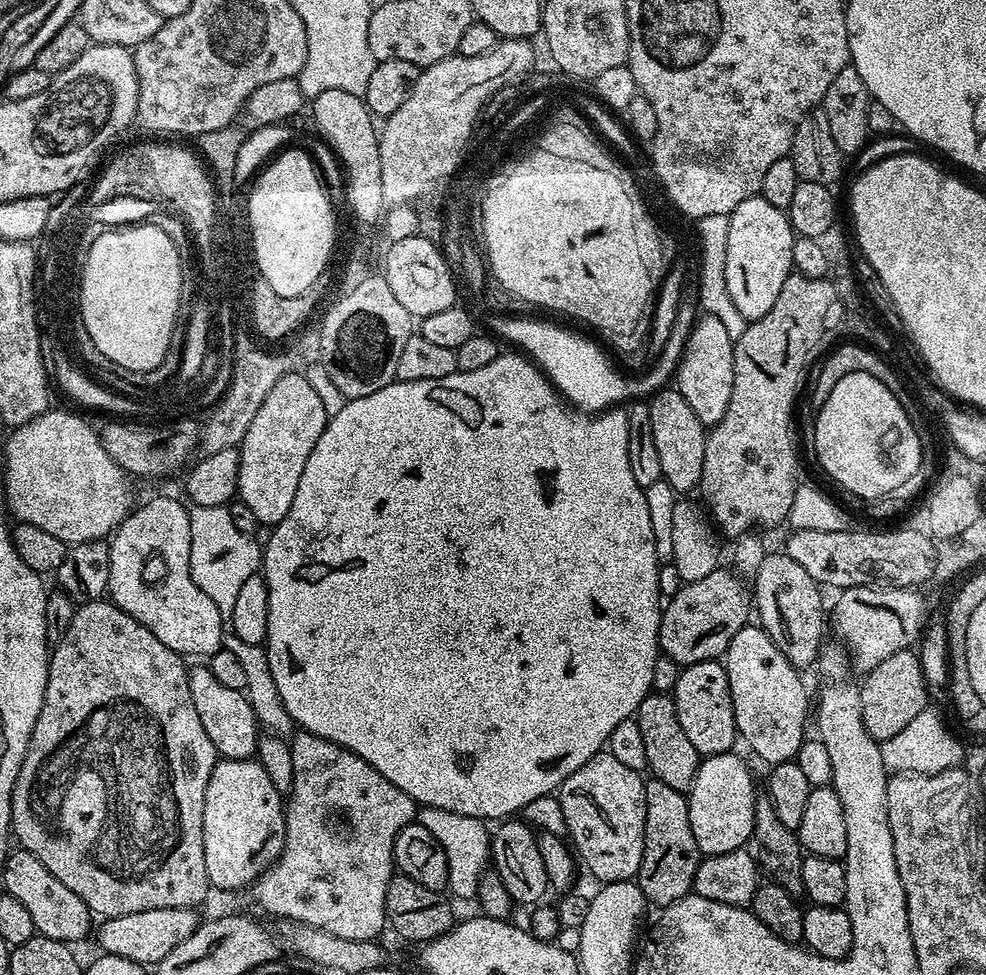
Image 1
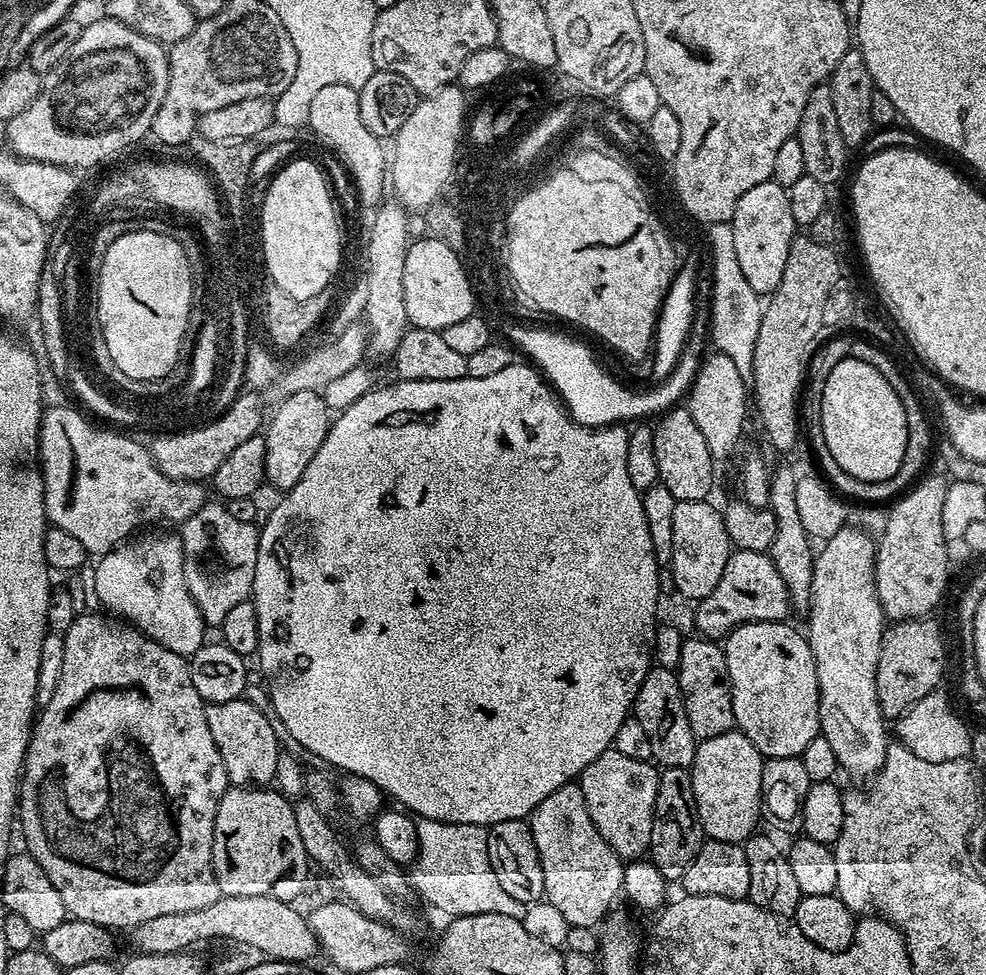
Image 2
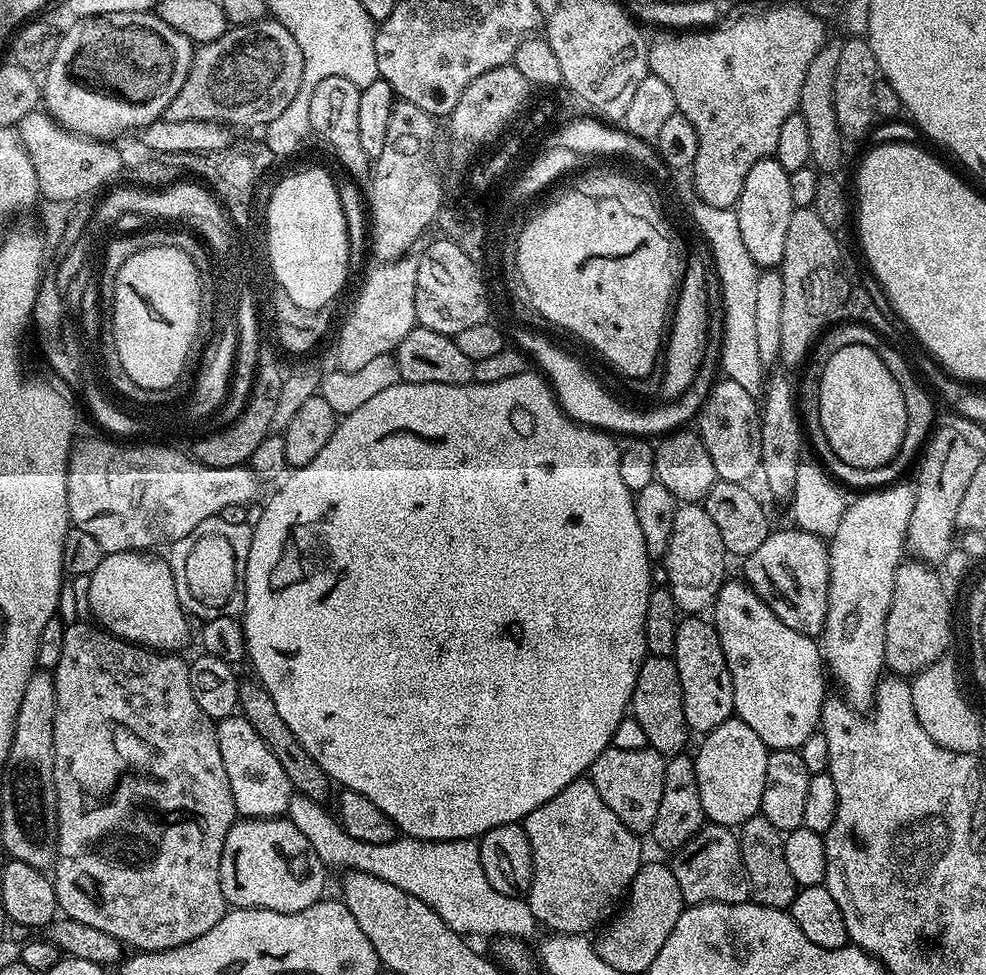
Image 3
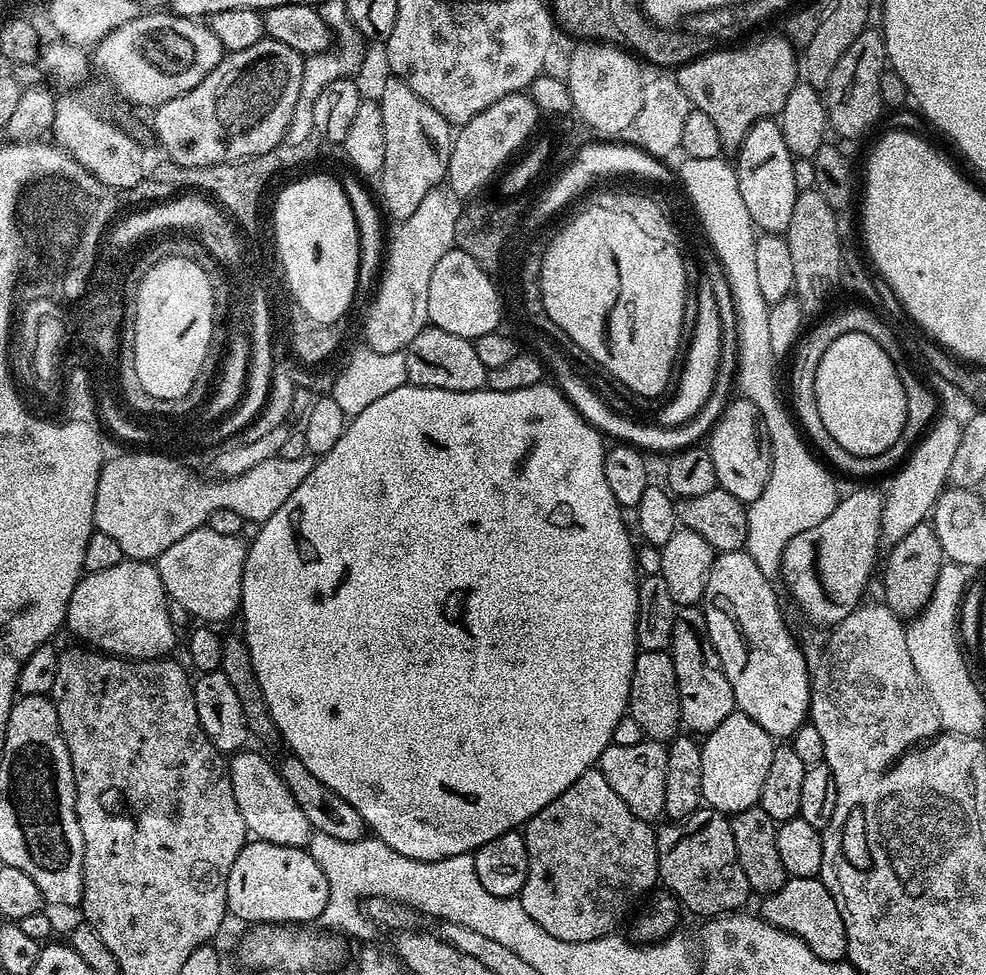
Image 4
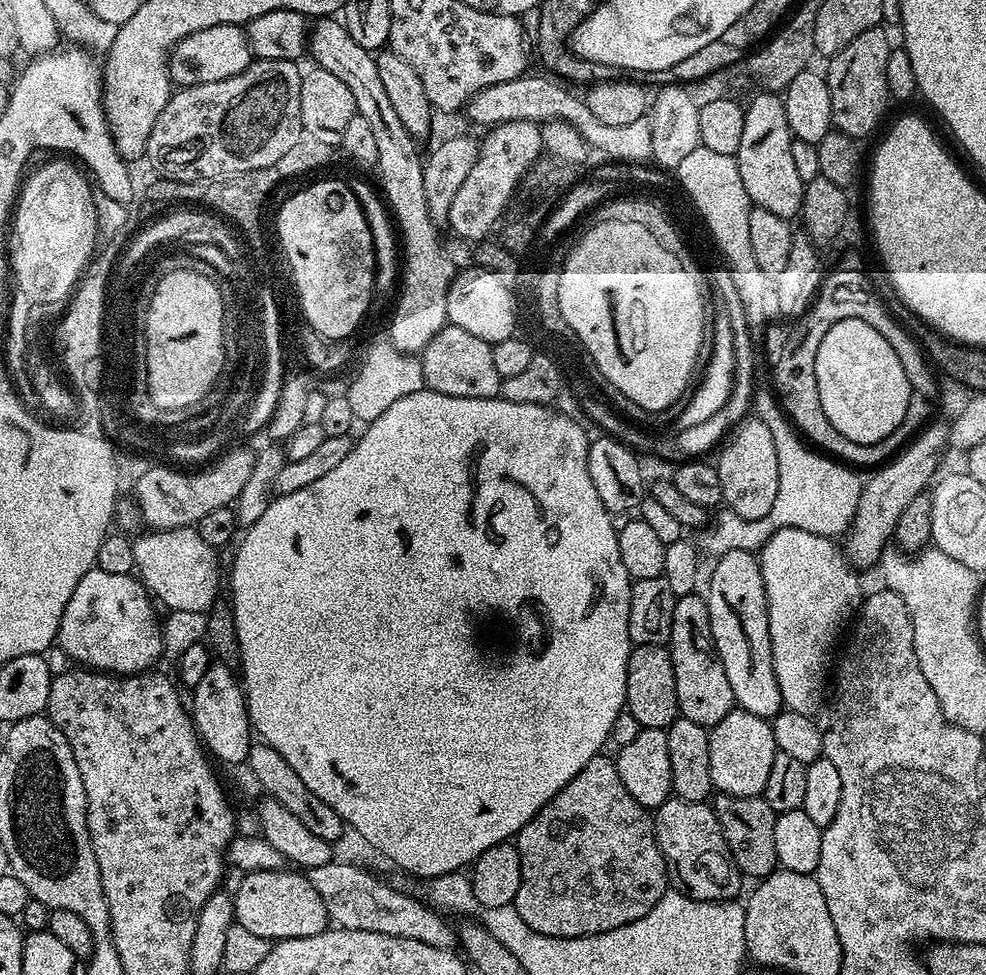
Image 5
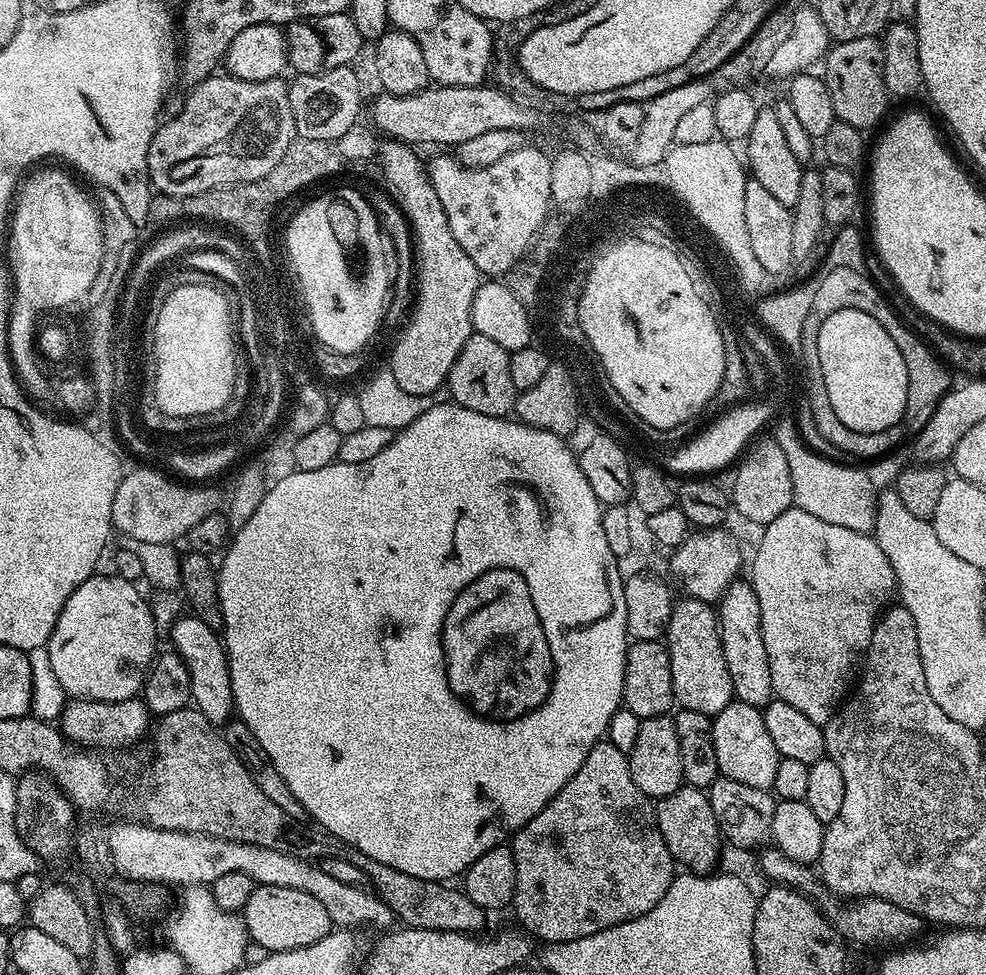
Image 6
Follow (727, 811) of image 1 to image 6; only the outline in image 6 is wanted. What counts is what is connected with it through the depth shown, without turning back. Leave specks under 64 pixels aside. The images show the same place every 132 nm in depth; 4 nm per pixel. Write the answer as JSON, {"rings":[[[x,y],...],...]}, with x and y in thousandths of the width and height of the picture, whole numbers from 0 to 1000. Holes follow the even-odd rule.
{"rings":[[[743,717],[736,728],[729,730],[722,739],[724,753],[724,773],[728,773],[730,795],[744,798],[744,802],[754,802],[756,806],[782,809],[785,793],[789,791],[789,765],[777,749],[774,729],[757,720]]]}

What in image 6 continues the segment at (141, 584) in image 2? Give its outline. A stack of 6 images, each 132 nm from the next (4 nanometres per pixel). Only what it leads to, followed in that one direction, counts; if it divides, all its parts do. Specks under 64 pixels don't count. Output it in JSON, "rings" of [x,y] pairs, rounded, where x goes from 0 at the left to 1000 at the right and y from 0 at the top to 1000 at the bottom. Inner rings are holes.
{"rings":[[[117,589],[101,590],[93,590],[90,595],[83,597],[83,601],[79,601],[79,605],[75,605],[75,609],[71,609],[67,622],[63,622],[63,630],[47,664],[51,671],[51,683],[55,686],[63,708],[70,715],[99,720],[124,720],[143,713],[146,694],[160,669],[160,641],[154,632],[151,616],[138,604],[139,600],[135,596],[126,595]]]}

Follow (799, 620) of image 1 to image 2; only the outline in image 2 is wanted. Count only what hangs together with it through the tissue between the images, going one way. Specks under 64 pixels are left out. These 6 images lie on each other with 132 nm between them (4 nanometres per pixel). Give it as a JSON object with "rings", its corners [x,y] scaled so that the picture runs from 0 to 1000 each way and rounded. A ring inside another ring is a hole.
{"rings":[[[791,480],[782,485],[780,494],[779,521],[787,532],[787,551],[781,563],[781,569],[793,597],[797,597],[799,613],[804,625],[818,625],[824,617],[824,576],[826,573],[825,555],[813,539],[813,530],[809,528],[809,506],[812,497],[807,497],[807,484],[803,480]]]}

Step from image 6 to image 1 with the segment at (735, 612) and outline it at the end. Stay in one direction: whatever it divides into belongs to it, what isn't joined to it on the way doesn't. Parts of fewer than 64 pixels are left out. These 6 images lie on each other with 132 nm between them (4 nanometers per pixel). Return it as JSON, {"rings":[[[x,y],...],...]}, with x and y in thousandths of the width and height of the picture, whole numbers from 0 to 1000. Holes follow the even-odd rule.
{"rings":[[[756,642],[753,646],[748,646],[748,650],[744,650],[744,654],[740,658],[738,666],[734,668],[732,680],[736,687],[736,695],[740,699],[740,716],[744,724],[744,736],[746,737],[746,750],[752,760],[756,759],[759,762],[759,767],[771,779],[776,779],[776,785],[782,786],[792,784],[798,779],[807,778],[807,770],[815,763],[817,752],[815,746],[820,746],[822,743],[822,722],[819,726],[819,706],[815,703],[812,686],[807,685],[799,676],[797,671],[793,671],[793,667],[789,667],[789,663],[781,654],[781,650],[777,650],[774,644],[770,642]]]}

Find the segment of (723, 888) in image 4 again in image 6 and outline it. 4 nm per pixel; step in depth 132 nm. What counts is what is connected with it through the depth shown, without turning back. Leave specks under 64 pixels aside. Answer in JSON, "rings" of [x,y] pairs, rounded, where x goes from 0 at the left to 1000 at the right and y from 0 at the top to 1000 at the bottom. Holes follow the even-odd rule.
{"rings":[[[691,806],[665,825],[665,838],[671,859],[675,859],[677,875],[691,891],[702,896],[718,896],[725,891],[722,889],[730,878],[732,858],[715,809]]]}

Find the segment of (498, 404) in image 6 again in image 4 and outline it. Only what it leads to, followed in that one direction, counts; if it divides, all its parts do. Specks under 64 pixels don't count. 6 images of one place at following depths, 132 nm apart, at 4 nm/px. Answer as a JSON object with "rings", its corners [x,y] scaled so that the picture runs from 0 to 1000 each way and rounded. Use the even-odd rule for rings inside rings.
{"rings":[[[430,335],[427,342],[416,351],[410,361],[410,366],[414,393],[422,394],[425,398],[485,402],[495,393],[496,377],[489,375],[489,370],[485,368],[479,350],[465,347],[465,343],[456,343],[447,336]]]}

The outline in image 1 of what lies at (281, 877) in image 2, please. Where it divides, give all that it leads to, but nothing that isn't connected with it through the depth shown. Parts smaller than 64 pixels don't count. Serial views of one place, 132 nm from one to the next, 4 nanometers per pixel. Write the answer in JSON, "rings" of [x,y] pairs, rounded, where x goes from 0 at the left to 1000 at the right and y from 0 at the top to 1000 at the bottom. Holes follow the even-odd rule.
{"rings":[[[220,778],[207,815],[207,834],[205,835],[205,864],[209,876],[209,896],[212,908],[219,911],[247,911],[263,903],[267,885],[260,883],[260,877],[288,852],[288,830],[286,814],[274,802],[274,794],[265,786],[263,778],[232,779]]]}

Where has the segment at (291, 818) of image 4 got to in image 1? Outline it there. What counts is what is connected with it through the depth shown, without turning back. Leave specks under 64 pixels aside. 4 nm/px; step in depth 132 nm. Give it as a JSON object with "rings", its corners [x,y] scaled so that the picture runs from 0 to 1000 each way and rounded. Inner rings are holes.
{"rings":[[[211,683],[195,685],[191,691],[193,716],[197,716],[197,728],[205,736],[213,761],[217,761],[220,772],[232,779],[254,779],[260,775],[260,765],[266,754],[266,747],[260,741],[260,733],[251,714],[241,707],[230,707],[221,699]]]}

